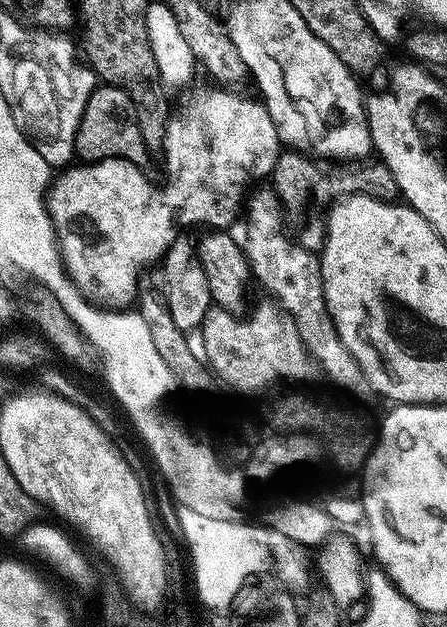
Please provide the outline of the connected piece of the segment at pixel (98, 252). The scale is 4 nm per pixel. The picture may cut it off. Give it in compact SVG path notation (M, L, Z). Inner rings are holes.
M110 158L109 160L101 160L100 162L92 162L90 164L75 164L70 168L64 169L63 174L54 179L53 185L49 190L49 209L51 212L51 223L56 222L87 222L87 270L75 270L75 274L79 274L79 279L75 281L77 285L92 297L99 296L106 305L113 308L127 308L136 301L139 293L139 275L144 273L153 262L158 263L160 259L168 253L167 246L171 246L175 242L175 230L177 231L177 223L175 220L175 210L169 208L168 202L165 201L162 189L157 185L154 186L149 179L146 178L144 171L140 167L135 166L129 160L121 160L120 158Z

